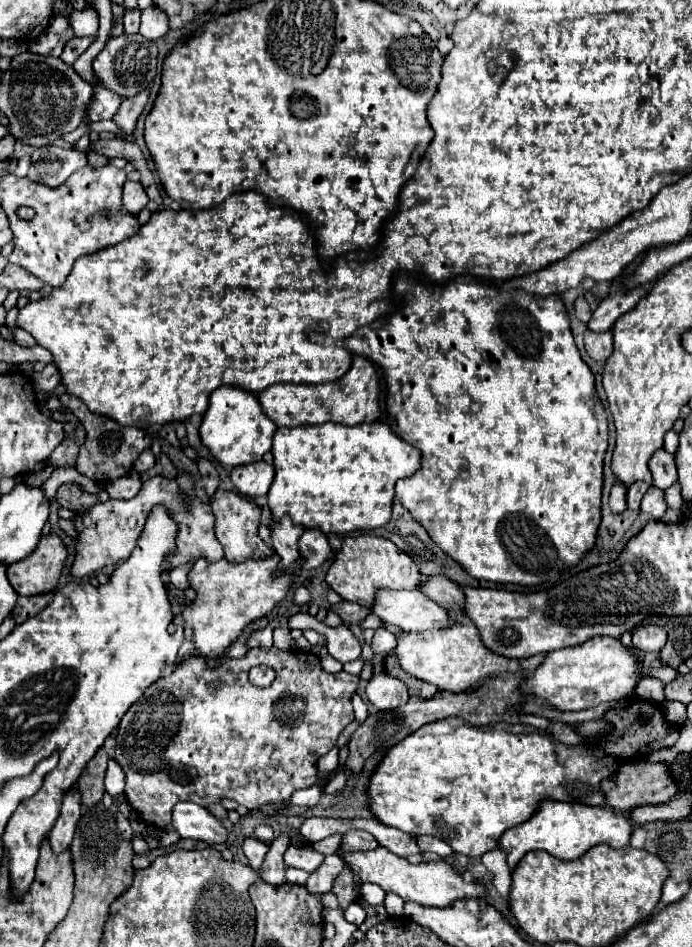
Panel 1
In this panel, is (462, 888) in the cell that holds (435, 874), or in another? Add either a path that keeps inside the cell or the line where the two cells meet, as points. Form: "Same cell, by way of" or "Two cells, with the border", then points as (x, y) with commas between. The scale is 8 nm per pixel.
Same cell, by way of (449, 879)

